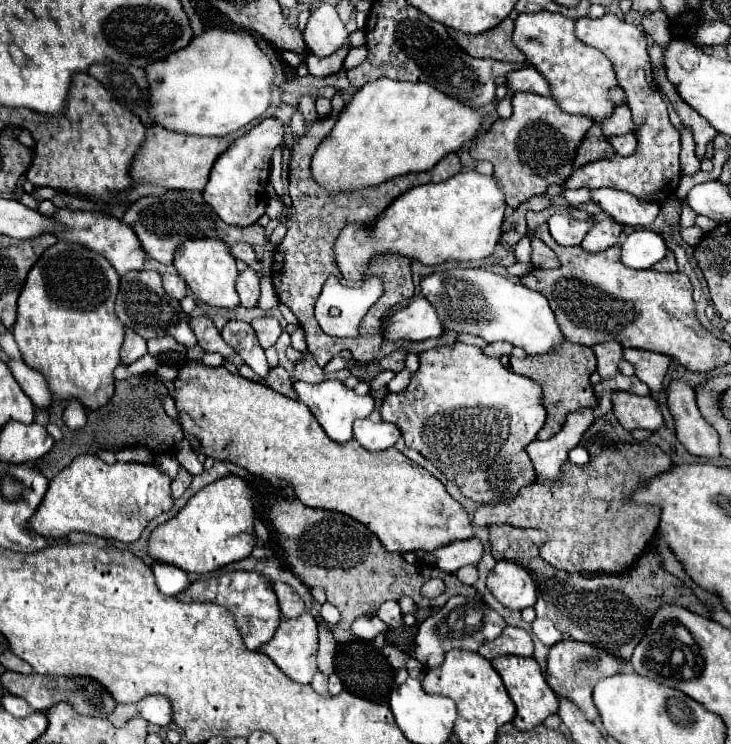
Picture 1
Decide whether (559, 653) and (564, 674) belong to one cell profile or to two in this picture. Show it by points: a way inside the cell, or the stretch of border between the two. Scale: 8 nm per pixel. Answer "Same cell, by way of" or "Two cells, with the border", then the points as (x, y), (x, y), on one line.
Same cell, by way of (554, 662)

